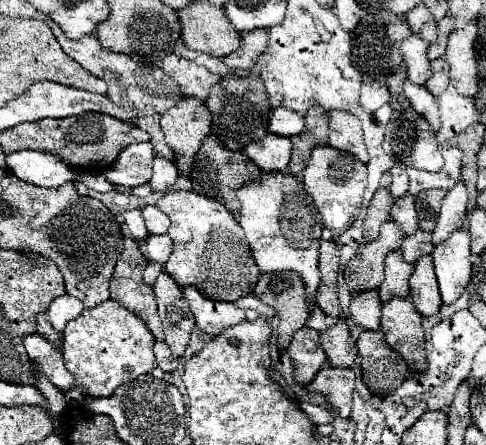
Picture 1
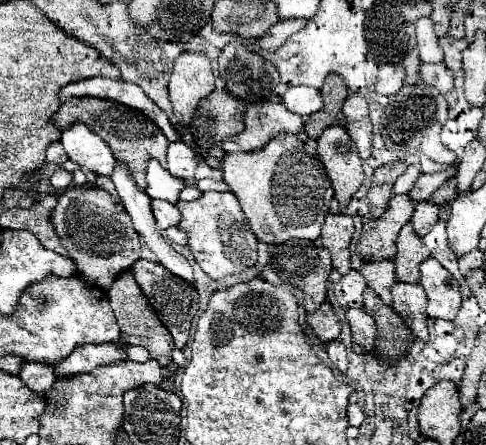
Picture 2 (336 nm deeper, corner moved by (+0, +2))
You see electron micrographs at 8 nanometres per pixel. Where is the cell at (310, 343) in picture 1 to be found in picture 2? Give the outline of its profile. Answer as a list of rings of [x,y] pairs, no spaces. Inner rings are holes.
[[[322,303],[312,315],[308,315],[308,327],[322,345],[334,341],[340,335],[340,321],[336,319],[330,303]]]

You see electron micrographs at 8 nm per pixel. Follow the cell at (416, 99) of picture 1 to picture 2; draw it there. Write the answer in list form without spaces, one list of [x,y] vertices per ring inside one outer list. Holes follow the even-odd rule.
[[[444,63],[422,65],[420,67],[420,75],[422,75],[424,83],[436,87],[442,95],[446,95],[446,93],[450,93],[454,89],[454,75],[452,75],[452,71],[446,69]]]

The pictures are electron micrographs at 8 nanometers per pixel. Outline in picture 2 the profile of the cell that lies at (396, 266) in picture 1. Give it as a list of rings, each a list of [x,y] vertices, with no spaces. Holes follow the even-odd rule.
[[[408,225],[402,227],[396,239],[398,253],[394,257],[396,263],[396,279],[402,283],[418,283],[420,281],[420,263],[430,257],[430,251],[424,247],[422,239],[414,235],[414,229]]]

